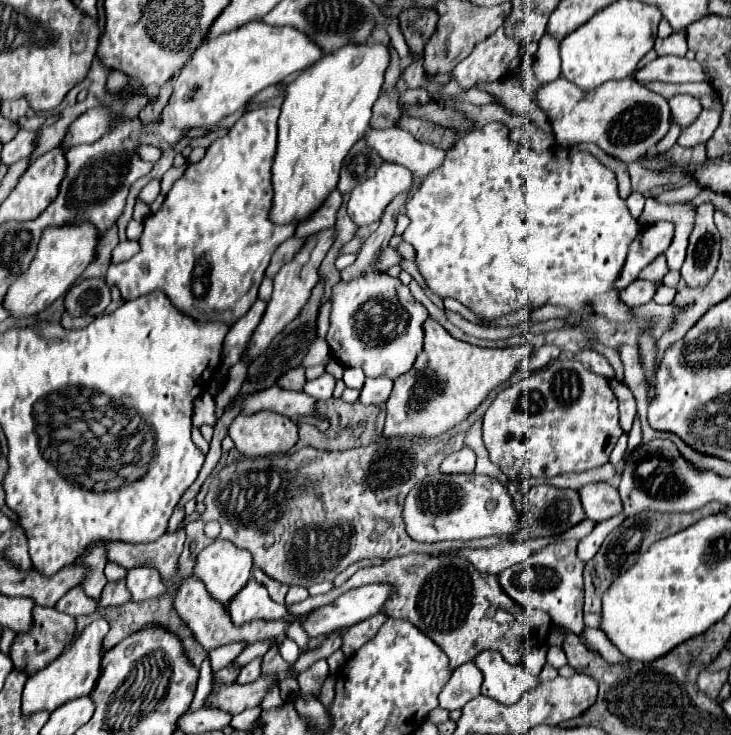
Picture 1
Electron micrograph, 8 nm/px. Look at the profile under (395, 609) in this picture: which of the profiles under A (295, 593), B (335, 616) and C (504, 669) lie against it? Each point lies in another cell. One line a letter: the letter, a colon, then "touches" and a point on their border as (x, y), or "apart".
A: touches (297, 602)
B: touches (357, 587)
C: touches (501, 656)

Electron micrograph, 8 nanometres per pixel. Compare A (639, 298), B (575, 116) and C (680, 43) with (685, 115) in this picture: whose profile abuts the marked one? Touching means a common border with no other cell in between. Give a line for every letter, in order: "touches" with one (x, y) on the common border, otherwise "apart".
A: apart
B: touches (669, 111)
C: apart

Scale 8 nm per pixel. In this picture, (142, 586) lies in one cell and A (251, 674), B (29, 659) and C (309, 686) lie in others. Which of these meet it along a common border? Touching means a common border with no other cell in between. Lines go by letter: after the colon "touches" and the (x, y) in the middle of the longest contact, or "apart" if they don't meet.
A: apart
B: apart
C: apart

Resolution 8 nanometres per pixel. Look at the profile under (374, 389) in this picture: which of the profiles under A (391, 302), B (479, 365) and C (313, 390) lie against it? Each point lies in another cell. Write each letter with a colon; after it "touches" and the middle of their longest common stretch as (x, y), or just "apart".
A: touches (380, 376)
B: touches (390, 392)
C: apart

